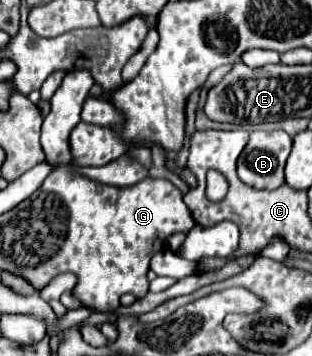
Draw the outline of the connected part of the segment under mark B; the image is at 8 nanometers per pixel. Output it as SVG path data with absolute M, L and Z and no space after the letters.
M254 131L238 157L238 177L254 189L278 189L284 183L284 165L292 137L286 131Z

